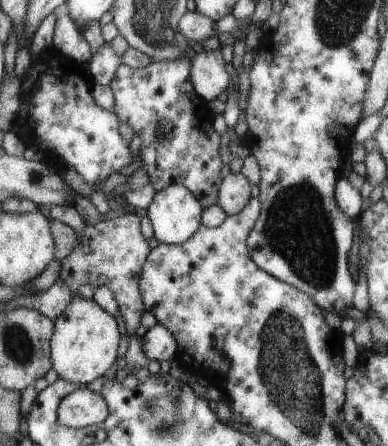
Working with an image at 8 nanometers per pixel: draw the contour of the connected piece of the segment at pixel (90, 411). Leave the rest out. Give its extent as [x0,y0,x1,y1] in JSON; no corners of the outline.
[57,386,108,429]

